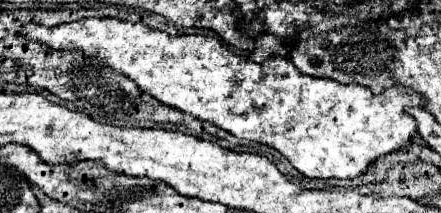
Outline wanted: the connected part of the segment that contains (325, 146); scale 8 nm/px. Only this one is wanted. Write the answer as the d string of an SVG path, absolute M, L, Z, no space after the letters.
M85 18L71 24L59 24L55 28L27 24L21 30L23 36L51 46L53 50L83 50L85 56L105 60L109 68L129 76L141 90L155 96L159 102L187 112L199 120L207 120L217 128L237 136L267 144L281 152L295 170L307 178L355 178L365 174L369 164L379 156L387 156L407 144L417 134L413 116L405 112L407 106L425 108L425 100L419 92L405 86L391 86L387 92L373 96L369 88L359 84L333 84L331 80L317 80L301 74L289 58L273 56L265 60L265 70L251 58L237 56L227 50L215 36L171 36L161 30L153 30L139 22L123 22L119 18Z

